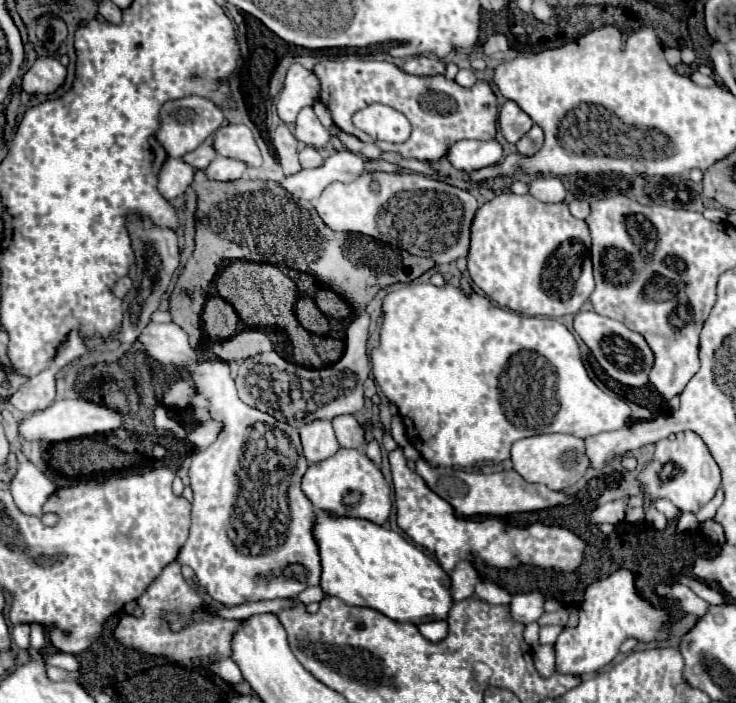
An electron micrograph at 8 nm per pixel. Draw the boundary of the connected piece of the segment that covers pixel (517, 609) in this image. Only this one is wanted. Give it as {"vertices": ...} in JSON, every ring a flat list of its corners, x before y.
{"vertices":[[522,593,514,595,508,603,510,607,510,619,518,623,532,623,538,621,538,617,544,613,544,595,542,593]]}

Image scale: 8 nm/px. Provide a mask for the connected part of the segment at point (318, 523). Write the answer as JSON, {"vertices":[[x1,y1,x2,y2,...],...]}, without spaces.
{"vertices":[[314,511,314,517,316,517,314,519,314,541,318,541,318,555,320,555,320,565,322,565,320,587,324,595,334,595,348,605,376,609,382,615,394,621,402,621,402,623,408,621,408,623,420,625,424,621,448,617,448,611,454,605,450,591,448,591,450,579,446,571,434,559,422,553,422,549,418,549,414,543,366,519,334,517,326,511]]}

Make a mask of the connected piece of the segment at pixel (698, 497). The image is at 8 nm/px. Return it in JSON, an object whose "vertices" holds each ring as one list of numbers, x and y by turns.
{"vertices":[[684,431,676,435,676,441,658,441,654,445,654,453,638,473,638,481,648,501,668,499,680,511,696,513,710,501,710,493,716,493,720,487,720,469,706,443,694,431]]}

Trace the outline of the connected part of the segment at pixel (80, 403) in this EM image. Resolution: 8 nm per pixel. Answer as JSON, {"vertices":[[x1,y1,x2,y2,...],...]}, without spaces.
{"vertices":[[76,397,76,399,62,399,52,403,50,407,36,411,32,415,28,415,22,423,20,423,20,435,28,441,48,441,48,443,56,443,56,441,66,441,66,439,76,439,76,437,86,437,92,433,106,433,106,431,114,431,124,423,124,415,112,407,108,407,106,403,96,403,84,397]]}

